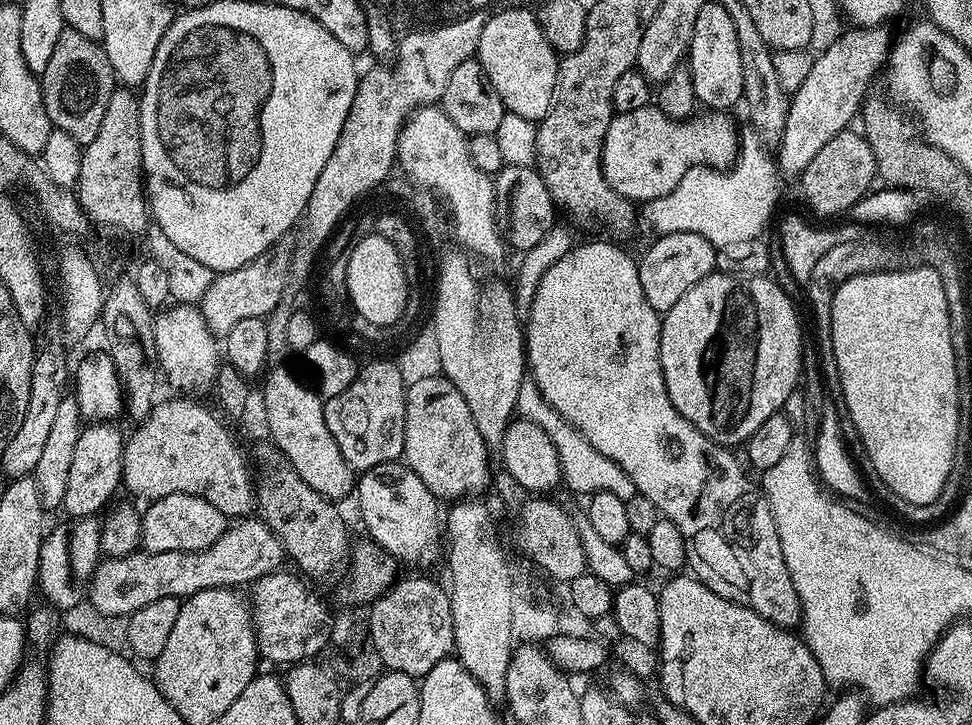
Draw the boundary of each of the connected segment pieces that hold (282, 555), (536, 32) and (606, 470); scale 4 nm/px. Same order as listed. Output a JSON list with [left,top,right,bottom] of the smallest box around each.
[[86,518,286,618],[476,8,560,122],[516,378,637,501]]

